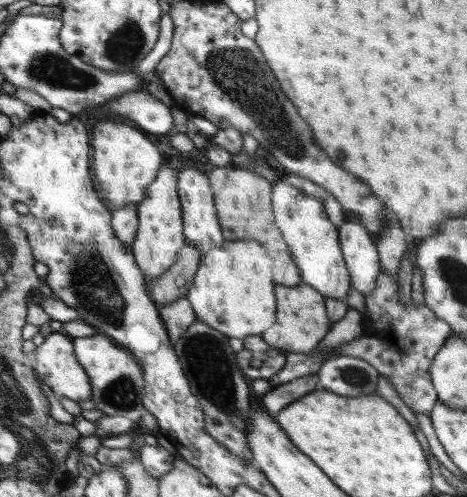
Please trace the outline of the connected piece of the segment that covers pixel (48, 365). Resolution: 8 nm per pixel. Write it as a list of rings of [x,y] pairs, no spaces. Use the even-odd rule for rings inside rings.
[[[64,332],[50,333],[35,349],[36,372],[42,382],[50,386],[52,392],[75,401],[85,401],[93,394],[92,381],[85,367],[77,360],[76,350],[72,350],[72,340]]]

